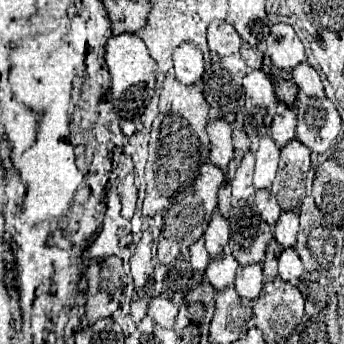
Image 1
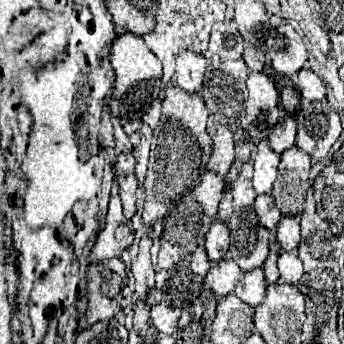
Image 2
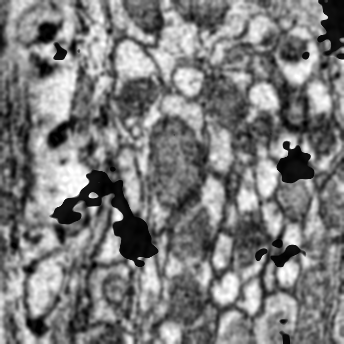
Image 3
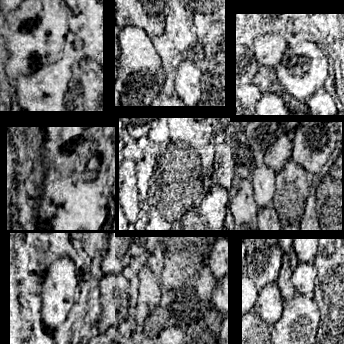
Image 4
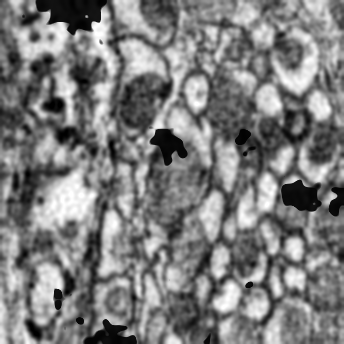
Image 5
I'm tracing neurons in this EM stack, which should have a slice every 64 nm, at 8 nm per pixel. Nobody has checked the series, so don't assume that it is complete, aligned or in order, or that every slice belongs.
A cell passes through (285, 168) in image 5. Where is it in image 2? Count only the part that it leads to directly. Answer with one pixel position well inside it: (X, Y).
(284, 138)

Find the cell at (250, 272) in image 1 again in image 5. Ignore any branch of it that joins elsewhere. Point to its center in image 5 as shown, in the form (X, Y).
(257, 305)

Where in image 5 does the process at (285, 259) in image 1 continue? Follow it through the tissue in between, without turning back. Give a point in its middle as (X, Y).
(295, 278)

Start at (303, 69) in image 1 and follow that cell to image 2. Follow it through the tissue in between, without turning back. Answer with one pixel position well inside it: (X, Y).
(312, 89)

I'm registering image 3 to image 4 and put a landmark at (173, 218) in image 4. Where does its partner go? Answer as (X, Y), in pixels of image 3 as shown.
(174, 214)

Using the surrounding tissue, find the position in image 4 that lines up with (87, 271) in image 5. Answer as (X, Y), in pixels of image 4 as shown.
(98, 270)

